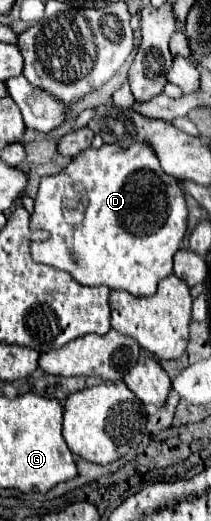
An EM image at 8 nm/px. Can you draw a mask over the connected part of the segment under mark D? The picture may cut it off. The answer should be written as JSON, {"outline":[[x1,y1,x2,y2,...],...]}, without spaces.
{"outline":[[103,144,99,150,87,148,65,170,41,180,31,228,45,232,43,240,31,244,35,262,65,270,83,286,105,284,127,290,133,296,151,296,157,290,157,282,173,272,173,254,181,248,187,232,187,204,177,178,161,170,147,144,133,144,127,150]]}

